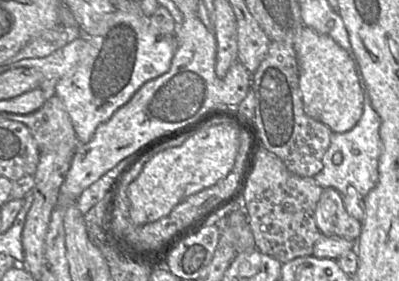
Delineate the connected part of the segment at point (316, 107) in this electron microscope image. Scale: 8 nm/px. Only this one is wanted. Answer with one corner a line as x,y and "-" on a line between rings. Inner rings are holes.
304,26
293,42
298,63
299,90
306,115
323,123
332,132
351,130
363,113
364,95
353,60
328,35

